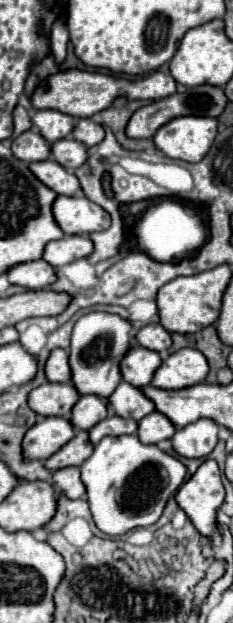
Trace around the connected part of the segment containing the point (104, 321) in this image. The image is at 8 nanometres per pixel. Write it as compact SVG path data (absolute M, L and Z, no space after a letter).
M89 312L83 314L71 332L71 348L69 348L69 364L73 372L73 386L79 394L97 394L101 398L109 398L117 384L123 380L121 376L121 360L131 348L131 322L109 312Z

